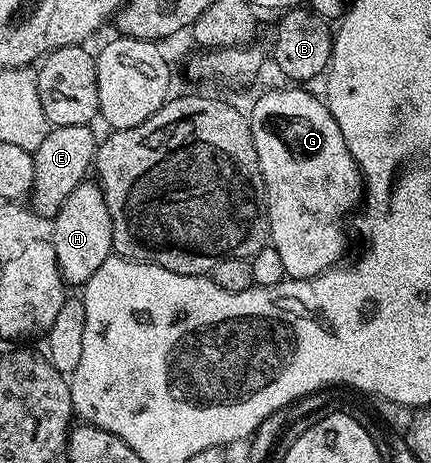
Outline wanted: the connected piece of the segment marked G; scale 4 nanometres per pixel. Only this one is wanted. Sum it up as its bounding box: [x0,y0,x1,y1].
[247,87,363,279]

